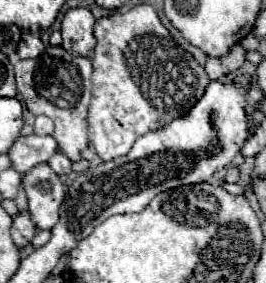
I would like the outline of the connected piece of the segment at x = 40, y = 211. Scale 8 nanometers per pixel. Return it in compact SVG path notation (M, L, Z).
M38 164L22 176L32 222L38 230L52 230L58 224L58 210L66 198L66 186L48 164Z

